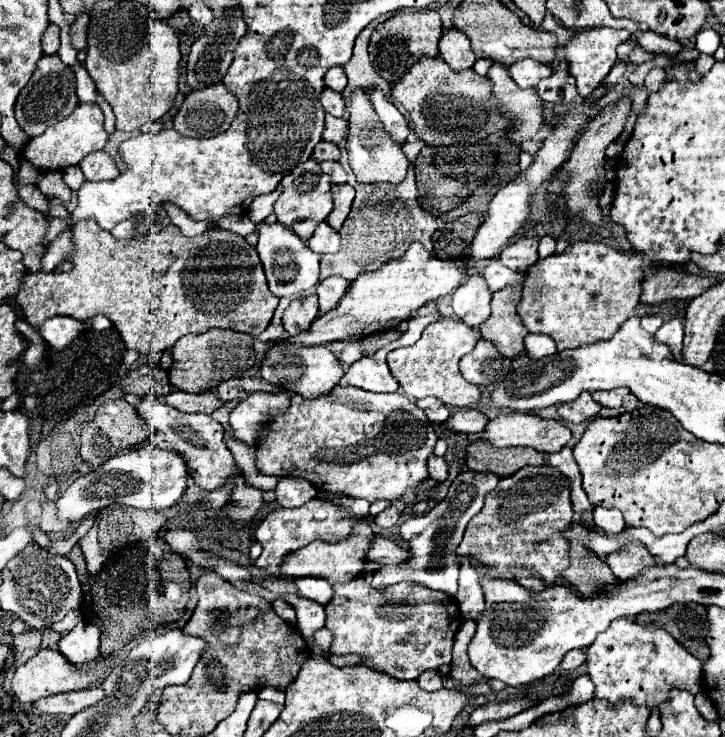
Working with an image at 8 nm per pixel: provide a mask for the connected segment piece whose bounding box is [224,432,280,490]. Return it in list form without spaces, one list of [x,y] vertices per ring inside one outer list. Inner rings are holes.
[[[224,432],[224,440],[226,440],[226,446],[230,448],[236,464],[242,468],[248,484],[260,488],[260,490],[274,490],[278,480],[280,478],[274,478],[274,476],[264,476],[260,474],[260,470],[256,468],[256,460],[254,460],[254,446],[250,444],[244,444],[240,442],[238,438],[234,438],[230,432]]]

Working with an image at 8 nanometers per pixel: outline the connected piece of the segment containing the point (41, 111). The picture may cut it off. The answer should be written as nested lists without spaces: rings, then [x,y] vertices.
[[[58,54],[52,56],[42,56],[38,60],[38,68],[28,80],[28,84],[20,90],[16,98],[16,120],[20,128],[30,136],[40,136],[48,126],[64,120],[66,116],[72,114],[72,110],[78,106],[78,96],[76,96],[76,80],[74,72],[70,66],[66,66]]]

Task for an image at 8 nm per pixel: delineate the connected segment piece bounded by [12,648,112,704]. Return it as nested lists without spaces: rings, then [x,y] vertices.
[[[38,650],[32,658],[28,658],[22,666],[16,668],[14,678],[12,678],[12,692],[20,704],[34,704],[40,698],[60,694],[60,692],[70,692],[70,690],[84,690],[92,686],[94,682],[102,680],[108,672],[112,670],[112,662],[108,662],[104,656],[96,664],[88,664],[88,668],[72,668],[68,660],[60,656],[58,650]]]

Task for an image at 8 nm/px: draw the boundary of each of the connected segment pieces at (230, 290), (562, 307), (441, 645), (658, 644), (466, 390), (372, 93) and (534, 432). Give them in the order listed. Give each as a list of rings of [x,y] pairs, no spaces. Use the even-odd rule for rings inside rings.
[[[80,220],[76,224],[74,248],[68,259],[74,264],[74,270],[70,272],[34,272],[24,276],[16,302],[22,308],[26,322],[40,328],[42,322],[52,316],[70,316],[84,322],[92,316],[104,314],[120,332],[126,348],[138,350],[140,354],[170,350],[182,336],[202,334],[210,328],[230,328],[258,336],[268,328],[280,302],[280,298],[268,290],[256,248],[230,232],[208,232],[208,236],[188,240],[176,226],[166,226],[162,232],[152,236],[152,242],[150,236],[120,242],[112,240],[110,232],[104,232],[96,220]]]
[[[570,242],[564,254],[552,254],[540,258],[528,272],[522,288],[522,302],[518,306],[520,318],[530,332],[548,334],[558,350],[580,348],[584,344],[594,344],[608,340],[628,318],[636,314],[636,304],[640,300],[644,280],[644,262],[636,254],[622,254],[600,242]]]
[[[350,580],[348,584],[334,584],[334,596],[326,604],[326,628],[334,632],[330,654],[368,656],[368,660],[372,660],[372,668],[400,680],[416,680],[426,670],[438,670],[440,664],[450,664],[454,634],[462,622],[458,604],[452,596],[416,582],[400,582],[378,592],[366,580]]]
[[[628,618],[614,620],[608,630],[596,636],[594,644],[586,650],[586,666],[596,686],[594,698],[604,698],[610,704],[632,698],[634,704],[654,710],[668,698],[668,688],[676,686],[692,694],[700,692],[702,662],[676,644],[662,628],[644,628]]]
[[[442,318],[440,322],[430,324],[424,332],[422,338],[406,348],[396,348],[388,352],[388,366],[394,378],[400,382],[402,390],[412,398],[426,398],[426,396],[436,396],[444,404],[456,406],[456,408],[470,408],[480,400],[480,390],[478,386],[470,384],[464,380],[458,362],[460,358],[470,352],[476,344],[476,332],[468,328],[466,324],[460,324],[452,318]]]
[[[366,88],[370,100],[372,100],[372,106],[376,110],[376,114],[380,116],[386,132],[396,140],[396,142],[406,142],[408,134],[410,134],[410,128],[408,128],[408,122],[406,118],[402,116],[402,112],[382,94],[382,90],[378,88]]]
[[[500,414],[490,420],[482,432],[482,440],[494,448],[530,446],[538,452],[560,452],[568,444],[572,432],[556,420],[546,420],[534,414]]]

